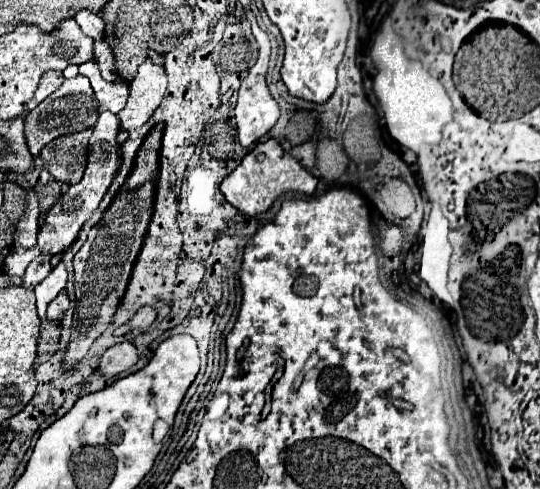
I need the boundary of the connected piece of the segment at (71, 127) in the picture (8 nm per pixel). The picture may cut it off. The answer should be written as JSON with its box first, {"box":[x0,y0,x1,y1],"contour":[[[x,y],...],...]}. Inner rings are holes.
{"box":[25,75,99,157],"contour":[[[77,75],[73,79],[65,79],[63,85],[49,95],[45,101],[41,101],[27,117],[25,117],[25,139],[27,147],[33,157],[39,157],[41,149],[53,141],[55,137],[85,131],[95,125],[99,115],[99,101],[95,99],[93,87],[89,85],[89,79],[83,75]]]}

